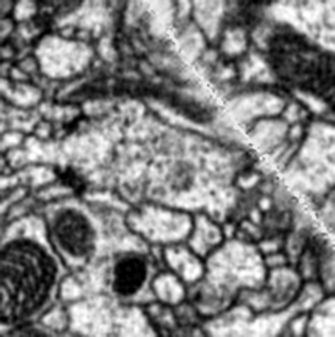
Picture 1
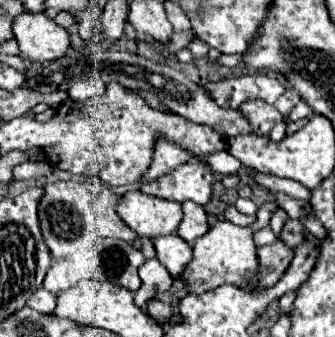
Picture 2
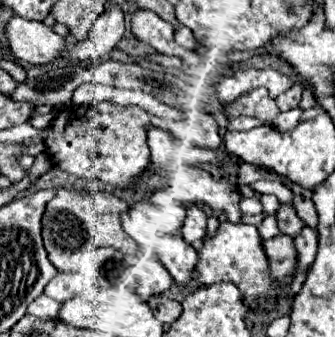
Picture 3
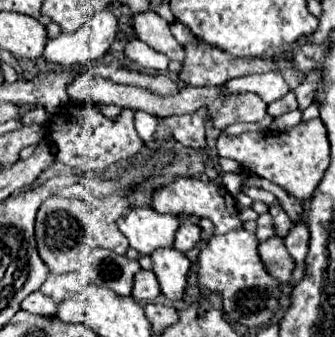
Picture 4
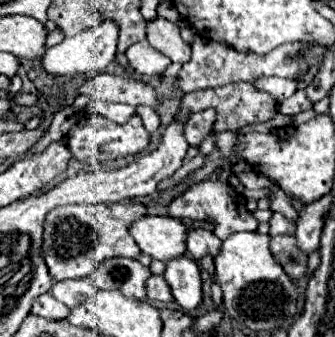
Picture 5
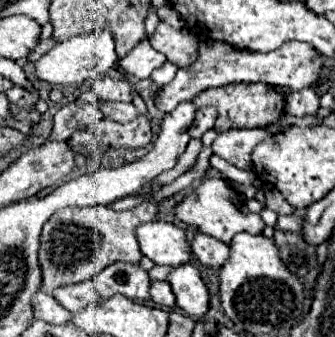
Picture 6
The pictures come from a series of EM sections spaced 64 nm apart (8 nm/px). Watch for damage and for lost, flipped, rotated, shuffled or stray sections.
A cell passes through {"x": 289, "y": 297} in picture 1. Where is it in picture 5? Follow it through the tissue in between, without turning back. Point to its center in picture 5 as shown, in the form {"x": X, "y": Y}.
{"x": 286, "y": 250}

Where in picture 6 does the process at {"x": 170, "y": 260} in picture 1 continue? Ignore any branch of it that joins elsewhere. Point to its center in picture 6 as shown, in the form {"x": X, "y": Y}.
{"x": 192, "y": 296}

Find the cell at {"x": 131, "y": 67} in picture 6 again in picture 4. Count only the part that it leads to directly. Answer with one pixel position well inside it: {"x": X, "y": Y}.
{"x": 143, "y": 59}

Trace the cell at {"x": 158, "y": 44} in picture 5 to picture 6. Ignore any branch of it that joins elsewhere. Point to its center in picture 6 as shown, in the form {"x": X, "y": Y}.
{"x": 181, "y": 49}

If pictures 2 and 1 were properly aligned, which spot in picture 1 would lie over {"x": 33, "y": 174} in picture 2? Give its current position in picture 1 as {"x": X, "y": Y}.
{"x": 49, "y": 192}

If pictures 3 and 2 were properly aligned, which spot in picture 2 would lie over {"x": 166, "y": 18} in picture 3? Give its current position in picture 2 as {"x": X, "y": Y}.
{"x": 167, "y": 14}

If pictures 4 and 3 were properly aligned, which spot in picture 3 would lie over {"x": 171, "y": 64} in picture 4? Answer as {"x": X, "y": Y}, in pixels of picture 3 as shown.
{"x": 177, "y": 68}

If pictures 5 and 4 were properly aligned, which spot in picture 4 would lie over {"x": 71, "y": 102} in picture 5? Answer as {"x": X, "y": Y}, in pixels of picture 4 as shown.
{"x": 64, "y": 101}

